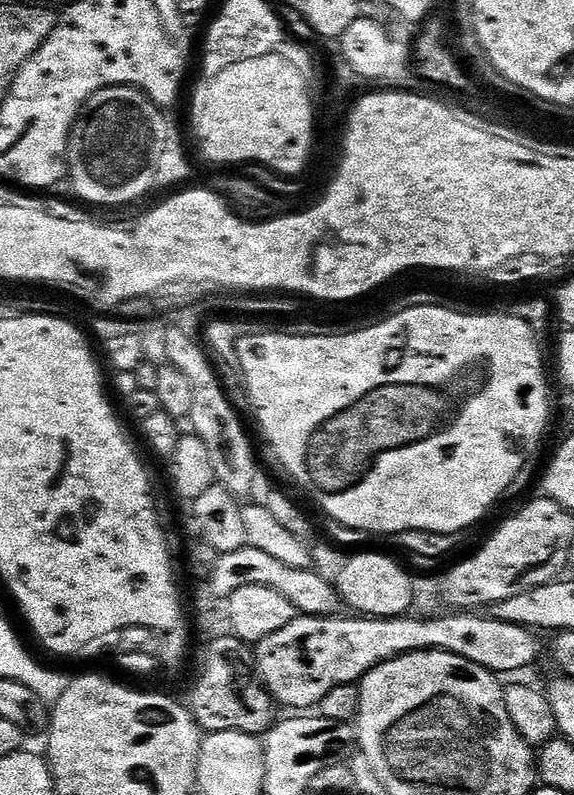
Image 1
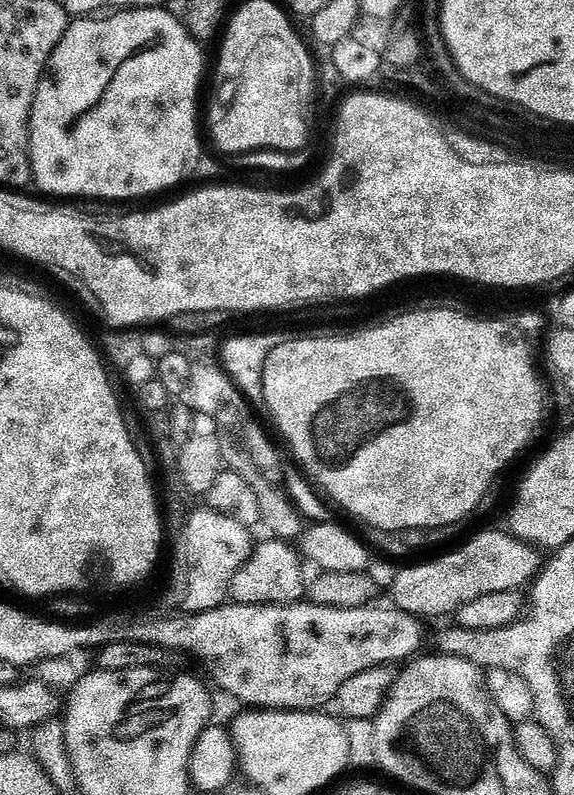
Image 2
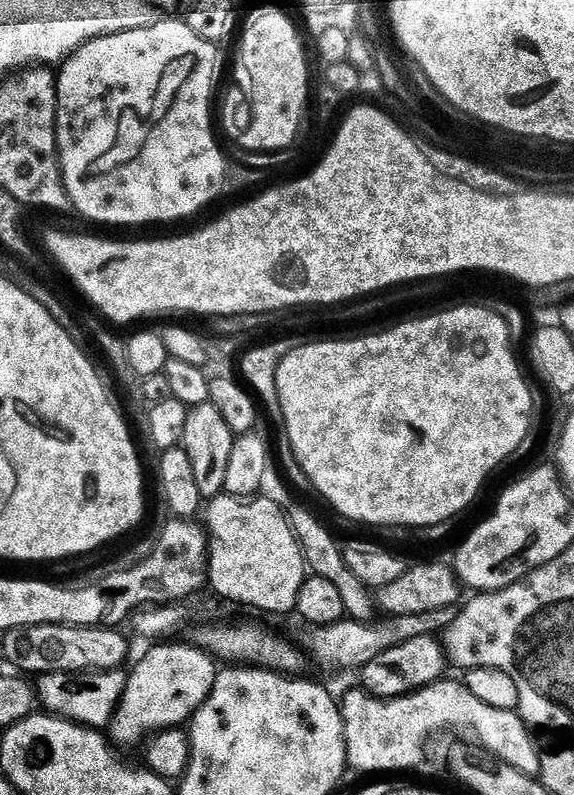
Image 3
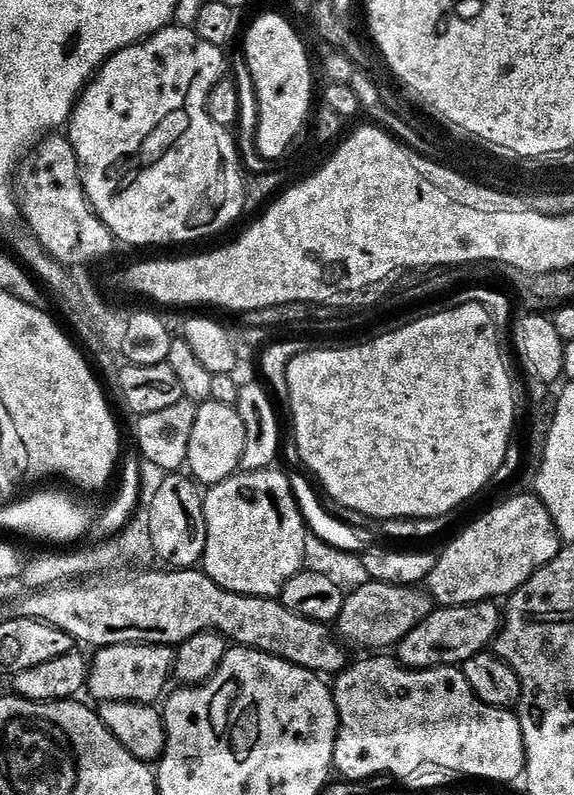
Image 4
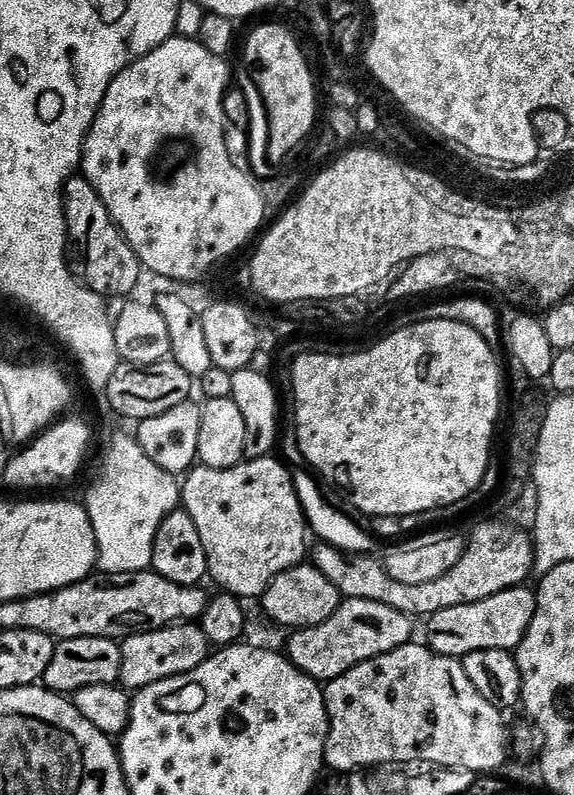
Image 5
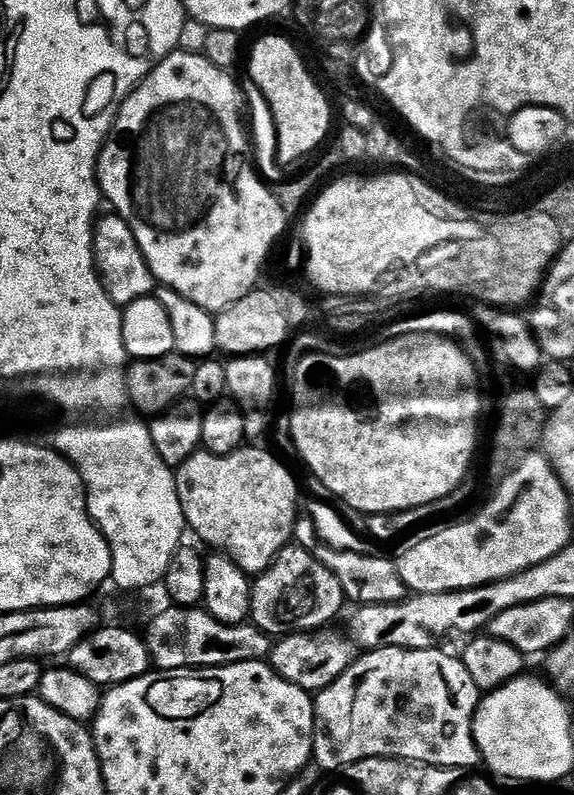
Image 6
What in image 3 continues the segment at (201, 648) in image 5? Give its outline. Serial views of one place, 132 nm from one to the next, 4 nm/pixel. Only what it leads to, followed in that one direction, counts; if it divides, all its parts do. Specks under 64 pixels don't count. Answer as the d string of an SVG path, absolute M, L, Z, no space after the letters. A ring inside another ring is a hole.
M120 670L109 672L47 672L38 680L38 704L45 713L85 724L88 728L104 730L109 727L112 715L124 693L127 675Z

